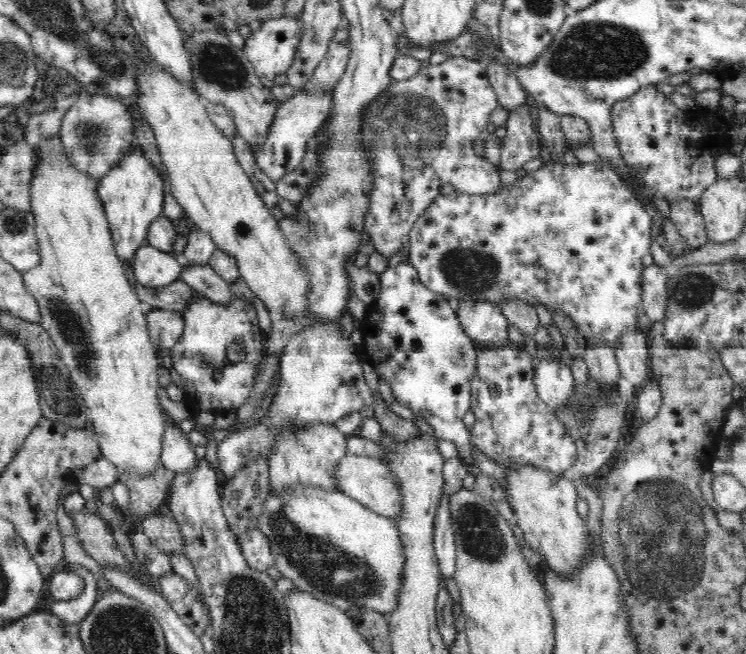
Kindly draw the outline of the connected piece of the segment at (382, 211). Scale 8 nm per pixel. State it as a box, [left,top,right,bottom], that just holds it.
[363,57,503,262]

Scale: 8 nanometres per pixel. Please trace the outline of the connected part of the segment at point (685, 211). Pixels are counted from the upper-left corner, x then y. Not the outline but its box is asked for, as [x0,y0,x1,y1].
[669,199,709,248]

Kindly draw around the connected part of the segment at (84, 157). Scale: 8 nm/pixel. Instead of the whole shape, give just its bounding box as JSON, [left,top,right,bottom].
[58,91,136,179]

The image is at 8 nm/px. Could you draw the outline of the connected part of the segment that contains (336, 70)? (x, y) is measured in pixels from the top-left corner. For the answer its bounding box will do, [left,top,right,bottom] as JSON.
[302,28,351,91]

